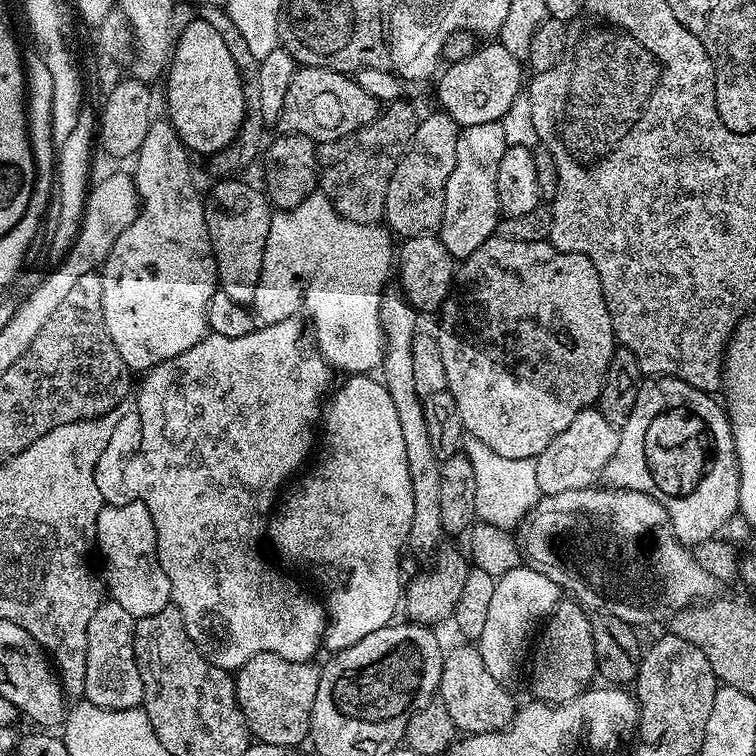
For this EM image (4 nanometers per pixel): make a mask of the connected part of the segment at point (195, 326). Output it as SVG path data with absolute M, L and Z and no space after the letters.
M158 118L153 119L148 131L146 131L145 141L142 142L139 152L134 156L134 162L136 162L134 179L136 182L136 192L140 196L140 210L136 213L134 222L130 222L130 226L126 226L126 230L122 230L118 242L114 242L110 254L99 269L99 274L102 278L102 314L106 322L106 330L114 342L114 346L118 350L122 362L126 362L126 366L130 370L137 370L136 368L141 368L141 370L153 368L156 364L161 364L178 354L182 354L182 350L190 350L190 346L194 346L202 337L209 335L208 307L210 306L210 298L218 290L216 259L214 258L214 250L210 242L210 234L208 233L206 204L202 196L200 200L199 194L196 193L196 184L192 181L192 168L188 165L188 159L190 159L190 153L185 148L184 143L180 141L180 136L174 130L171 122L164 118L161 118L161 120L158 120Z

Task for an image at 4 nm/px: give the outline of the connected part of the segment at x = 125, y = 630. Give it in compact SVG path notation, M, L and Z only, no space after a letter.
M111 600L101 601L87 626L86 675L83 699L103 709L128 710L144 701L141 671L133 648L136 623L132 615Z

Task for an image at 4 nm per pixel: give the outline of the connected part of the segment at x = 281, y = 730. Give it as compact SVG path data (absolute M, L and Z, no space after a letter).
M263 652L254 654L241 668L235 669L236 697L238 706L248 723L249 733L259 743L278 746L285 750L291 750L295 744L300 744L309 739L312 730L312 711L314 710L314 694L318 694L318 682L320 681L320 668L315 663L303 660L302 662L290 662L278 654Z

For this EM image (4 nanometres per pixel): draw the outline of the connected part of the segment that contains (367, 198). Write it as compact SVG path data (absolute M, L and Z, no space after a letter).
M396 102L381 111L374 122L337 140L323 141L316 150L318 188L325 192L338 214L350 222L380 224L384 219L386 190L396 164L416 133L418 115L405 102Z

